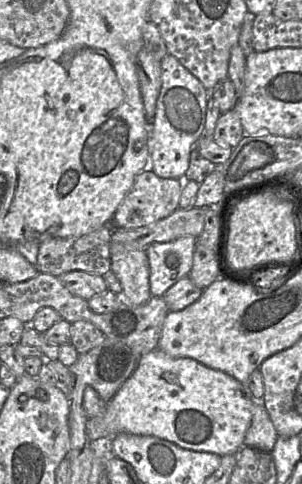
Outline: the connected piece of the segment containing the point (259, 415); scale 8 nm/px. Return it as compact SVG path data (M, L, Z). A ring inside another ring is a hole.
M264 398L253 400L253 416L245 435L244 446L271 453L277 439L278 433L264 406Z

